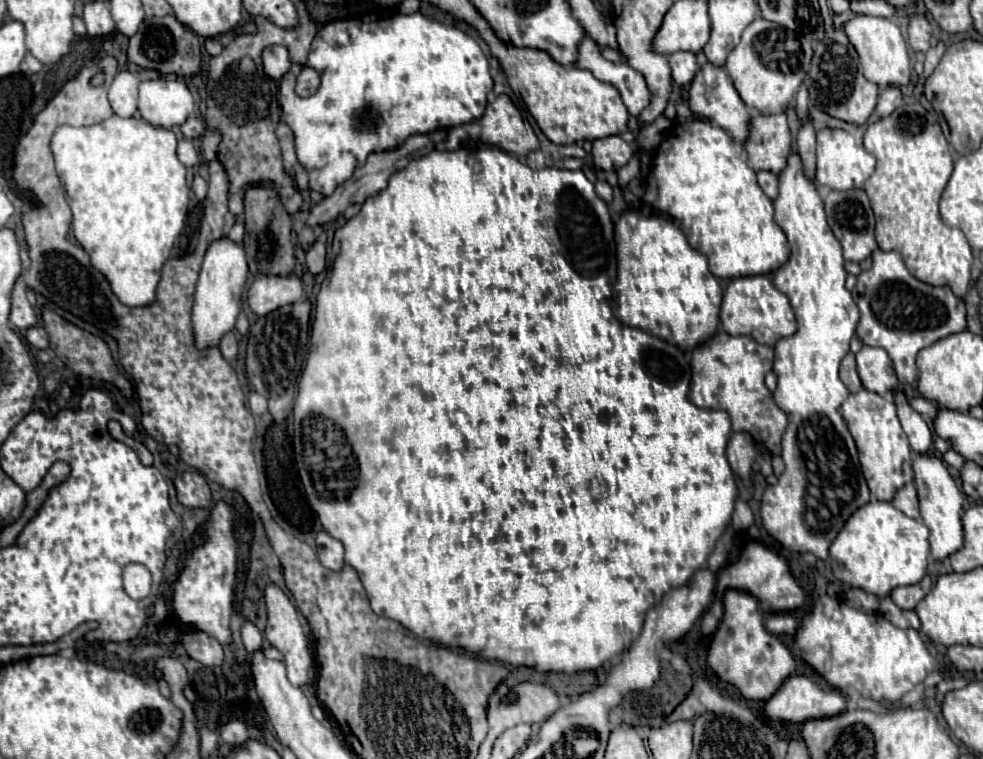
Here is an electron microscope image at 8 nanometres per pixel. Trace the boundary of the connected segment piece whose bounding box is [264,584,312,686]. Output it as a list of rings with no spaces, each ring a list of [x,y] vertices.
[[[276,584],[266,586],[264,598],[266,598],[266,608],[268,608],[268,626],[264,630],[264,636],[268,638],[268,642],[274,648],[278,648],[284,654],[286,668],[288,668],[288,680],[294,686],[302,686],[306,682],[308,670],[312,666],[312,652],[310,652],[310,646],[308,646],[308,638],[304,636],[304,630],[300,626],[298,612],[296,612],[294,604],[290,602],[290,598]]]

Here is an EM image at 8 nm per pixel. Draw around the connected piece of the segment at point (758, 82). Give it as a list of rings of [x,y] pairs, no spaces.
[[[756,18],[742,32],[742,40],[728,54],[724,68],[750,110],[756,110],[758,114],[778,114],[778,110],[786,112],[790,108],[800,84],[806,80],[810,58],[812,46],[804,36],[764,18]]]

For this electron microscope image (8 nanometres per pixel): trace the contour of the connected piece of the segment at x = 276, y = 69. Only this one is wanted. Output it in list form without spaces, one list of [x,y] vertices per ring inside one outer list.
[[[281,45],[266,48],[262,52],[262,62],[264,62],[264,72],[270,78],[274,78],[274,80],[282,78],[290,70],[290,66],[292,66],[290,56],[288,56],[288,50]]]

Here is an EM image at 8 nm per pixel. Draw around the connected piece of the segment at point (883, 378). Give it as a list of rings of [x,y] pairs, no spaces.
[[[862,346],[862,350],[856,354],[856,362],[860,380],[866,390],[886,396],[898,388],[898,376],[894,374],[894,366],[886,350]]]

